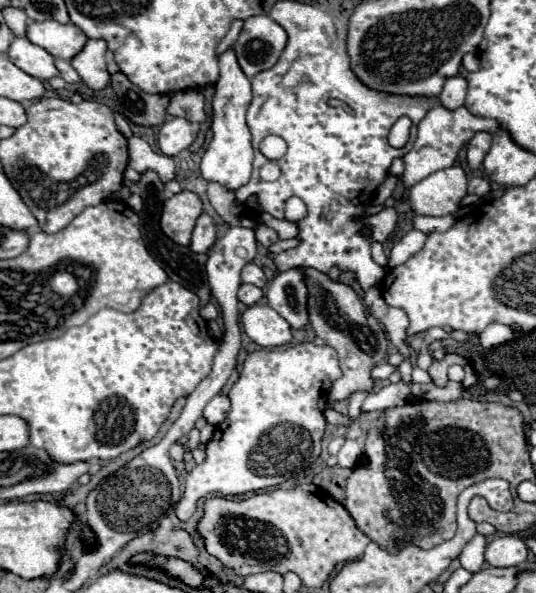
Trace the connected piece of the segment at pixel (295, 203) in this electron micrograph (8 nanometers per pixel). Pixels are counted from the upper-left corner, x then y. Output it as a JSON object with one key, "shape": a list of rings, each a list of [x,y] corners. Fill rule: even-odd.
{"shape":[[[292,196],[292,198],[286,202],[286,220],[296,222],[296,220],[300,220],[300,218],[304,218],[304,216],[306,216],[306,206],[304,206],[304,202],[302,202],[300,198]]]}

